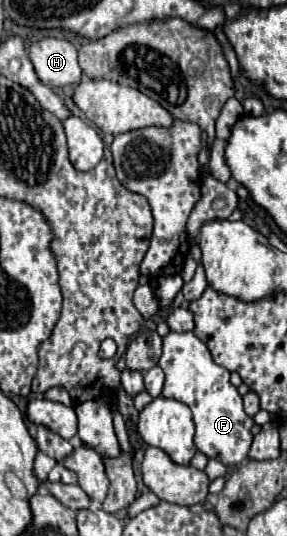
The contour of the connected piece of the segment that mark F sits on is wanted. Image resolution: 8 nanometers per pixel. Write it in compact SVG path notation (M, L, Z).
M169 333L163 337L163 355L159 359L159 367L165 371L165 387L163 397L185 403L197 427L195 445L207 455L207 459L221 461L227 469L237 467L247 459L249 447L253 443L253 417L243 411L243 399L237 393L237 387L229 381L229 371L217 365L207 349L207 345L193 333Z

